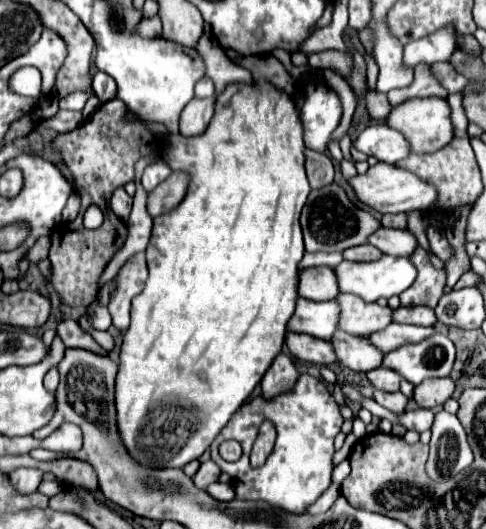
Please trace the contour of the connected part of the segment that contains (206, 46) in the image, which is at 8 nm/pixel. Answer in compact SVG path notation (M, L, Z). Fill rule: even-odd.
M202 35L196 49L202 53L202 57L206 61L206 75L214 81L216 93L224 93L224 87L228 87L232 83L250 83L252 81L252 73L246 67L232 63L232 59L226 57L224 49L216 43L216 39L212 35Z

